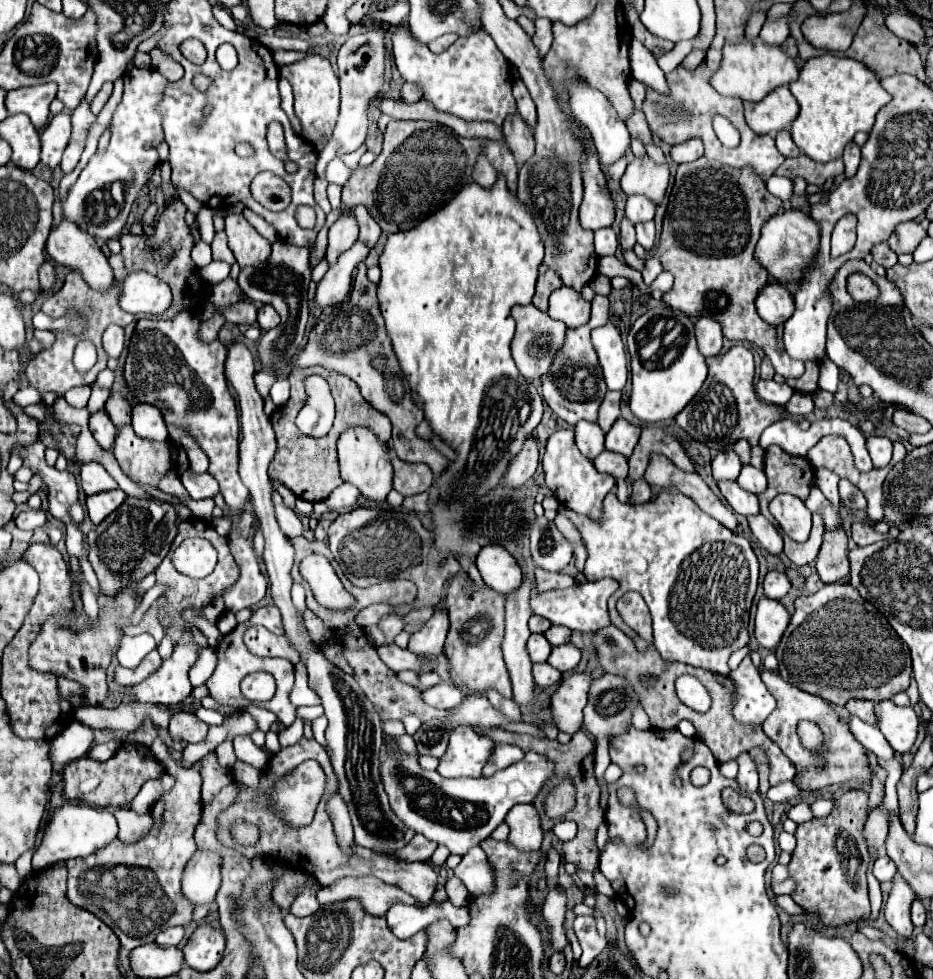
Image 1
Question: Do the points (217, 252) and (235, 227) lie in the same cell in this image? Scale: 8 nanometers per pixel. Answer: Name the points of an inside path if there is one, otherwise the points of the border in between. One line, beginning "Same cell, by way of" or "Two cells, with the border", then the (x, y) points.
Two cells, with the border (225, 230), (225, 233), (228, 237), (228, 246), (230, 247), (230, 250), (232, 250), (232, 252), (234, 253), (235, 261)

